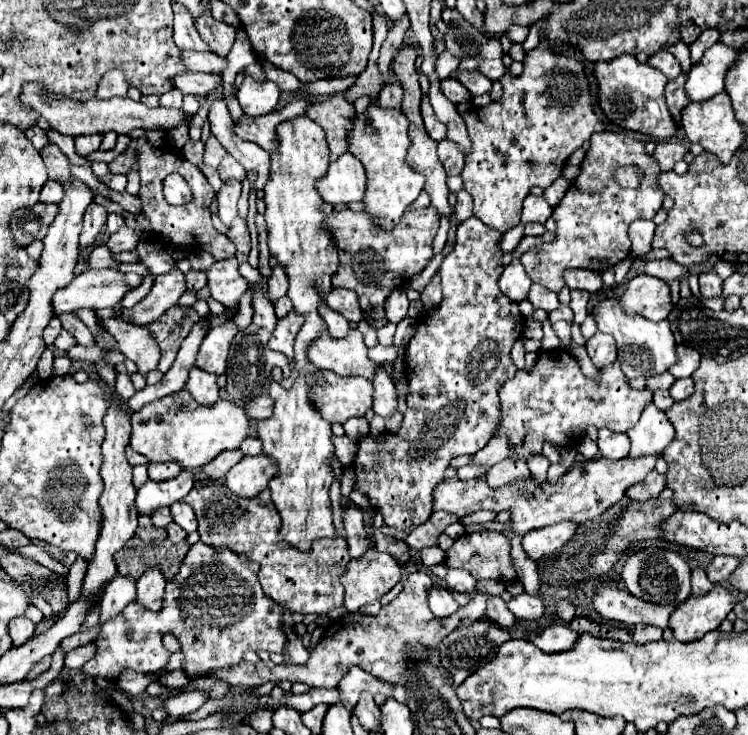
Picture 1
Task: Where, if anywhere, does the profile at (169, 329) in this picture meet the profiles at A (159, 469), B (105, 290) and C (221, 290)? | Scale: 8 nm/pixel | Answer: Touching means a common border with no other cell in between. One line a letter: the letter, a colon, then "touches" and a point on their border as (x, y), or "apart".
A: apart
B: apart
C: apart

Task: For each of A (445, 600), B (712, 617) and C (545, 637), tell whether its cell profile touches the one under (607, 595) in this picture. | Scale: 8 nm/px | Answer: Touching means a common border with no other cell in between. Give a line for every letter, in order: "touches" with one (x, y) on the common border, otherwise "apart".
A: apart
B: touches (669, 617)
C: apart

